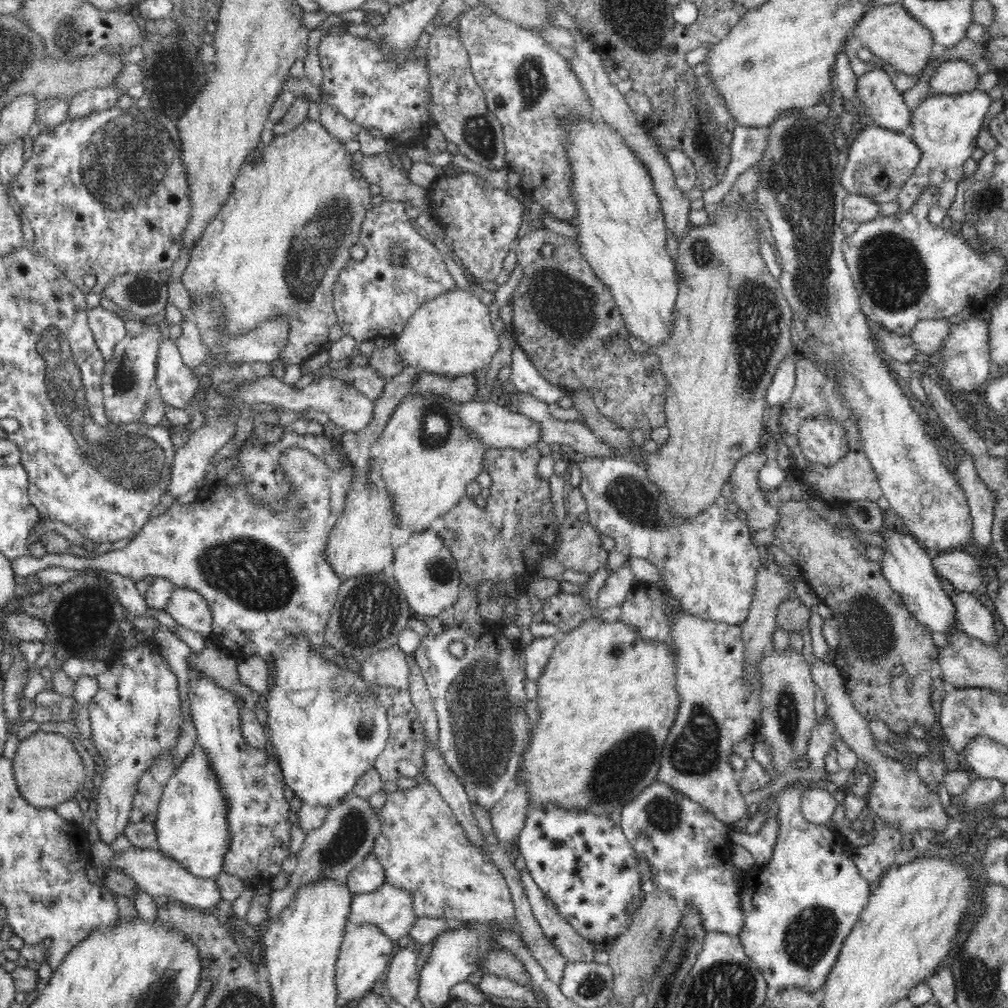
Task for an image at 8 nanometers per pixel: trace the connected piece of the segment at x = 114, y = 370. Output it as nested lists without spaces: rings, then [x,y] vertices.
[[[145,322],[144,330],[137,336],[126,335],[116,346],[112,358],[106,362],[102,375],[104,412],[112,423],[127,427],[129,422],[141,420],[150,400],[158,396],[156,385],[156,362],[158,362],[158,344],[168,337],[158,323]]]

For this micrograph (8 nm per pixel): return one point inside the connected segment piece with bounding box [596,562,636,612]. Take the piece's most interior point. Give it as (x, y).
(619, 584)

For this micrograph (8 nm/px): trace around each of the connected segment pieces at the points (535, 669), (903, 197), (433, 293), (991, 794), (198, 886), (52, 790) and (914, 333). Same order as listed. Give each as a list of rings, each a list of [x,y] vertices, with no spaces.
[[[558,637],[536,638],[524,648],[526,657],[526,674],[528,675],[529,694],[528,700],[536,700],[535,681],[542,676],[546,664],[552,656],[554,647],[558,642]]]
[[[975,89],[964,94],[940,94],[929,97],[913,110],[912,120],[910,120],[912,136],[908,137],[922,152],[922,159],[898,196],[892,202],[878,203],[880,213],[891,215],[900,211],[906,212],[916,204],[922,190],[934,186],[937,194],[927,215],[932,225],[940,225],[958,194],[956,186],[964,178],[964,162],[972,157],[977,148],[976,140],[992,101],[988,93]]]
[[[382,201],[382,203],[377,206],[373,205],[368,212],[366,212],[366,218],[364,218],[364,222],[362,222],[362,226],[360,226],[360,236],[359,236],[359,244],[366,248],[366,256],[362,258],[362,260],[354,260],[350,259],[346,266],[342,268],[338,276],[338,280],[336,280],[336,286],[334,286],[333,290],[333,305],[334,311],[336,311],[336,315],[338,315],[338,324],[342,327],[344,334],[348,334],[359,343],[364,342],[365,340],[375,340],[380,337],[395,339],[400,334],[402,334],[404,327],[407,325],[407,322],[412,318],[413,314],[418,310],[418,308],[422,308],[422,306],[426,305],[426,302],[431,302],[434,298],[438,296],[442,296],[444,294],[448,294],[450,292],[454,292],[454,289],[457,288],[456,281],[446,264],[444,263],[444,259],[442,259],[443,254],[438,251],[435,245],[432,244],[429,237],[422,236],[414,226],[410,223],[411,218],[406,215],[404,211],[404,203],[402,201]]]
[[[996,778],[973,779],[970,788],[960,795],[954,795],[951,802],[955,804],[959,812],[974,810],[981,804],[986,804],[991,800],[998,800],[998,797],[1004,792],[1005,782]]]
[[[97,841],[91,848],[93,864],[100,867],[114,867],[122,869],[124,873],[134,879],[138,888],[146,891],[148,895],[167,896],[176,901],[191,905],[197,910],[210,911],[210,906],[216,906],[222,900],[220,887],[216,883],[216,877],[198,877],[180,865],[176,859],[164,855],[160,851],[146,848],[135,848],[133,845],[127,851],[114,851],[110,845]]]
[[[40,730],[19,742],[17,752],[12,760],[15,780],[17,781],[21,795],[32,804],[32,806],[38,807],[39,809],[54,809],[55,806],[66,802],[70,798],[80,797],[86,780],[86,772],[84,771],[82,756],[76,751],[73,743],[73,740],[64,737],[60,733]]]
[[[945,318],[928,319],[918,322],[906,335],[913,341],[917,352],[931,354],[942,348],[952,326]]]

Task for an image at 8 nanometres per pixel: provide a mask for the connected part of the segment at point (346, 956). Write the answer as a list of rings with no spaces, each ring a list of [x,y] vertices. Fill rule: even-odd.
[[[362,923],[348,928],[336,960],[337,999],[341,1006],[344,1006],[344,1002],[355,1004],[366,996],[367,991],[372,990],[390,964],[396,948],[396,942],[382,933],[376,923]]]

